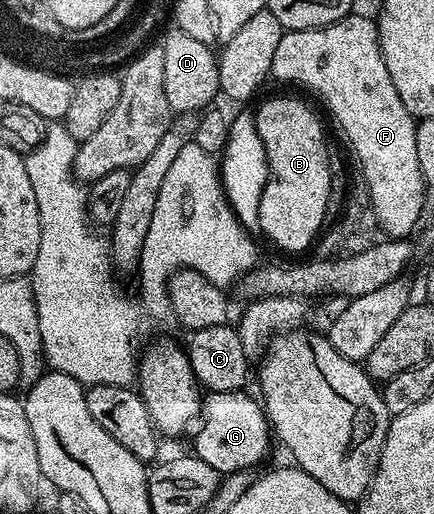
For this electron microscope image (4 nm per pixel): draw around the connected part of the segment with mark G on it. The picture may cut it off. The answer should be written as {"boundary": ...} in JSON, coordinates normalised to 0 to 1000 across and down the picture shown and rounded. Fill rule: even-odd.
{"boundary":[[[560,757],[482,765],[465,782],[465,804],[449,831],[454,837],[447,883],[512,926],[597,909],[597,899],[608,891],[608,874],[618,868],[618,807],[608,804],[606,788],[567,765]]]}

